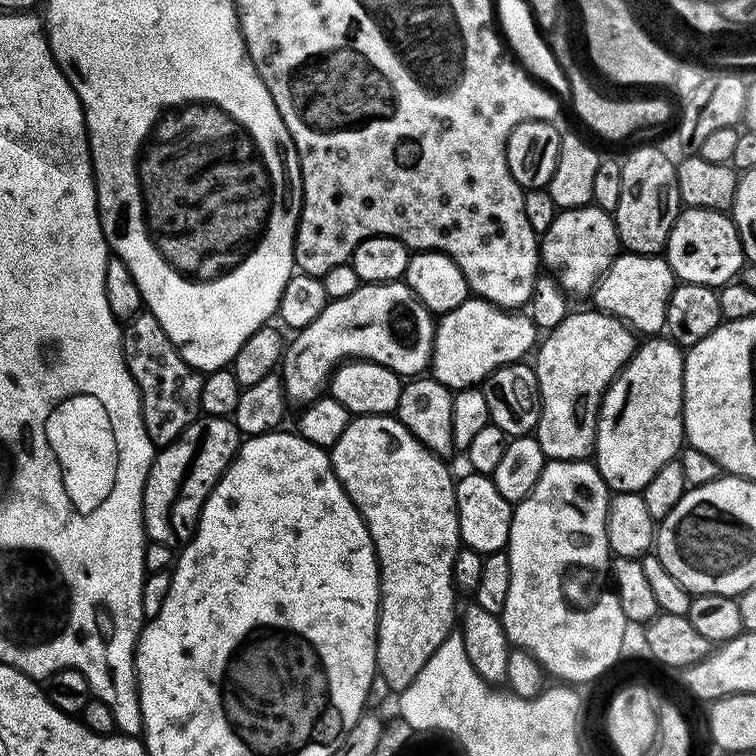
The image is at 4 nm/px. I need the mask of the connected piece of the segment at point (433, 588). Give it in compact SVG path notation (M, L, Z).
M395 415L349 419L342 438L330 450L332 469L354 506L362 514L380 564L380 617L376 627L376 671L393 693L404 691L434 650L453 635L458 624L458 593L452 585L454 554L462 546L456 513L456 480L445 461L402 426Z

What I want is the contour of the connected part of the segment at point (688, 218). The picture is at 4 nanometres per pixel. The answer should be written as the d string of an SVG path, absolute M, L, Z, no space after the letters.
M685 207L670 230L666 259L680 282L698 282L721 289L733 283L745 267L744 247L731 215L724 210Z

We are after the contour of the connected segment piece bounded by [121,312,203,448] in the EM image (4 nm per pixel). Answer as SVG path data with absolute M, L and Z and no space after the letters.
M141 312L121 331L123 360L140 392L140 409L147 436L161 448L180 436L182 430L201 415L200 398L203 375L190 367L153 315Z

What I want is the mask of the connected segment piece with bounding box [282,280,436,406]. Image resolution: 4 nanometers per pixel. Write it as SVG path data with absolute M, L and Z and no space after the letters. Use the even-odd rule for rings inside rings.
M391 280L389 284L361 283L360 288L354 290L354 294L329 300L322 314L318 314L318 318L314 318L310 326L299 329L293 336L296 337L285 347L282 357L284 399L289 405L303 406L319 400L332 373L350 360L369 360L381 364L391 372L397 372L401 378L419 377L432 362L436 320L433 313L425 310L422 302L418 302L416 295L400 280Z

